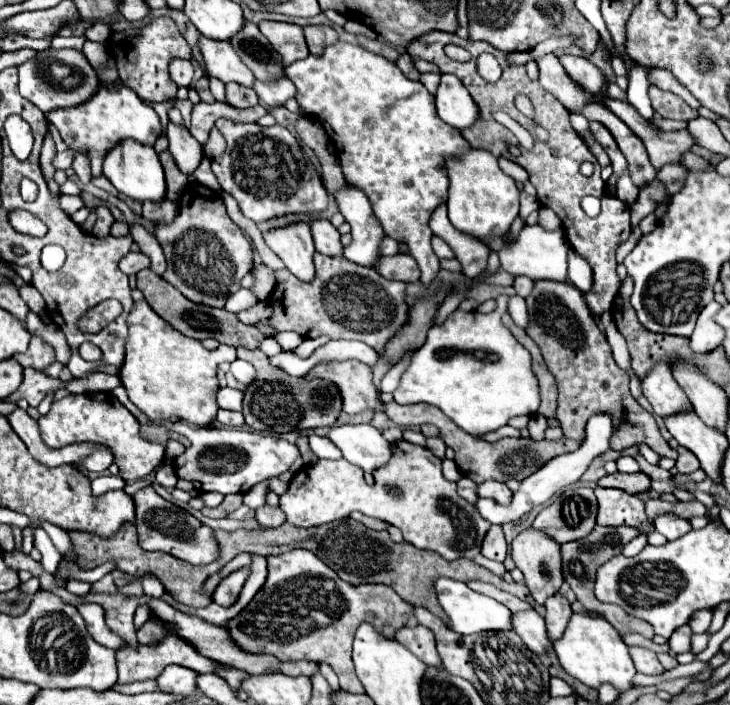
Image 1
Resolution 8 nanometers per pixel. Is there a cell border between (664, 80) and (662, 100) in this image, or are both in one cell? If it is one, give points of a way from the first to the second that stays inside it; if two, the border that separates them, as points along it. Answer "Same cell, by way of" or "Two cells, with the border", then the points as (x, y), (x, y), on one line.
Two cells, with the border (651, 85), (655, 85), (664, 91), (675, 93), (686, 101), (690, 107), (698, 110)

